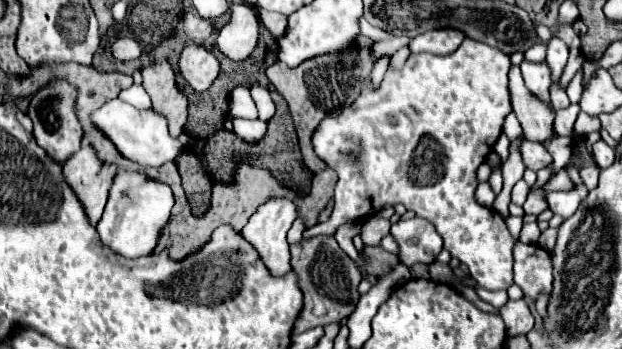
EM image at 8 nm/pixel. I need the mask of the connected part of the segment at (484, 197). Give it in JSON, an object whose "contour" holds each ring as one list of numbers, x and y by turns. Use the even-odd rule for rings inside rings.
{"contour":[[478,184,478,188,476,188,476,200,478,200,478,204,482,204,482,206,492,206,492,202,494,202,494,192,492,192,492,188,490,188,490,184]]}

